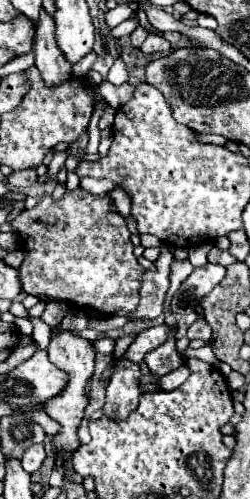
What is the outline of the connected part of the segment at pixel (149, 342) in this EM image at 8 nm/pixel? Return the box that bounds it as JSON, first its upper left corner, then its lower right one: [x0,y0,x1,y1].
[124,324,170,362]

